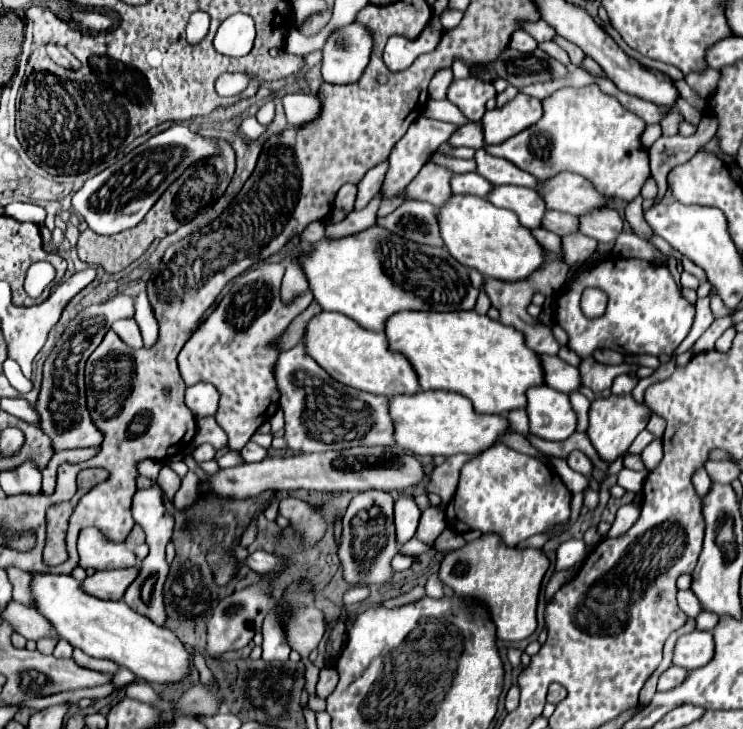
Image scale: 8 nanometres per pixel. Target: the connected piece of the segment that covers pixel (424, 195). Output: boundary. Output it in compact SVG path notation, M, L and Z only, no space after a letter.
M425 163L421 173L407 185L405 199L417 199L427 201L431 205L445 205L445 201L451 199L451 177L453 171L447 167L441 167L437 163Z

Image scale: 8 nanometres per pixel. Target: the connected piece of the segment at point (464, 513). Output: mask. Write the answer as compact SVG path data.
M503 443L487 449L483 455L473 457L467 461L459 475L459 485L453 499L445 507L445 521L455 533L463 535L467 531L481 531L481 533L495 533L503 539L507 547L515 547L523 539L541 533L549 523L567 521L571 515L571 491L563 485L561 477L547 469L539 459L523 455Z

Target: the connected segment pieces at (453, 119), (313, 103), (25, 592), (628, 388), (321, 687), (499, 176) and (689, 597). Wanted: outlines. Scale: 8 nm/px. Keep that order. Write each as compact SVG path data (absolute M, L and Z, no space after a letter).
M447 99L443 101L429 101L425 105L425 117L431 117L431 119L439 119L439 121L449 121L449 123L455 123L455 125L465 125L469 123L463 113L453 105L449 103Z
M289 93L283 97L283 107L287 121L293 127L299 127L309 125L319 115L321 103L315 93Z
M7 569L7 575L13 583L13 601L21 603L21 605L27 605L27 607L33 607L31 605L31 573L25 573L21 569Z
M619 375L619 377L613 381L611 391L617 393L617 395L621 395L621 393L631 393L633 387L637 385L637 381L639 381L637 377L631 377L631 375Z
M325 665L321 669L321 677L319 677L319 683L317 683L317 695L323 697L323 699L327 695L331 695L333 689L335 689L335 685L337 685L337 681L339 681L337 669L333 665Z
M479 149L475 153L477 161L477 173L485 177L493 185L519 185L529 187L535 191L535 177L515 167L511 161L505 161L501 157L491 157L485 149Z
M691 589L679 591L679 593L677 593L677 601L679 601L679 607L687 613L687 617L697 617L697 615L701 613L699 599L695 599L695 595L691 593Z

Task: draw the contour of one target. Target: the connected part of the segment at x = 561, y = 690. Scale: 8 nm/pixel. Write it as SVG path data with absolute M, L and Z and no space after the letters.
M553 683L553 685L549 687L549 693L547 693L546 700L549 703L558 704L566 697L566 695L567 691L563 685L559 685L559 683Z

